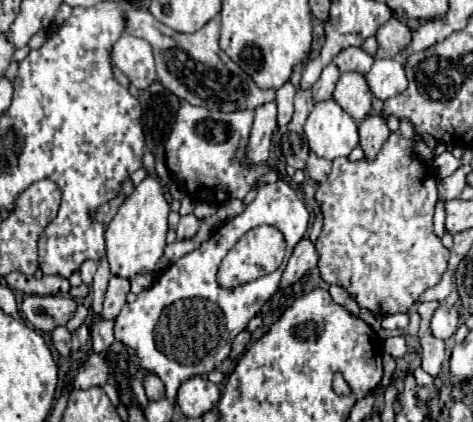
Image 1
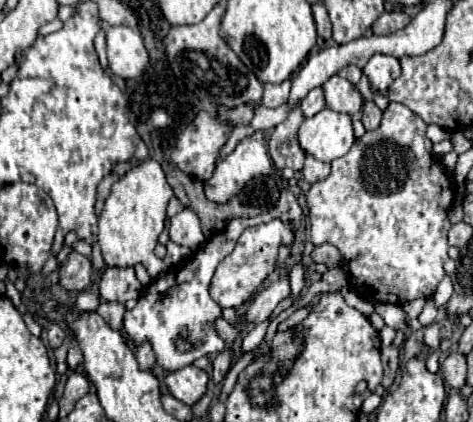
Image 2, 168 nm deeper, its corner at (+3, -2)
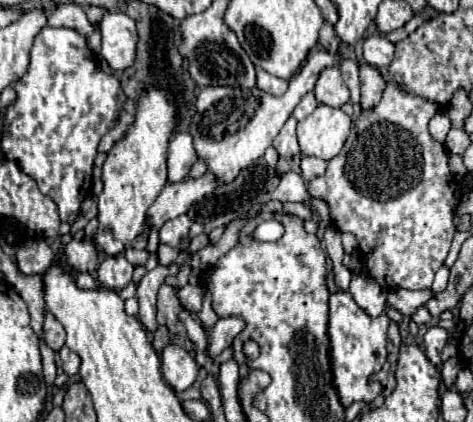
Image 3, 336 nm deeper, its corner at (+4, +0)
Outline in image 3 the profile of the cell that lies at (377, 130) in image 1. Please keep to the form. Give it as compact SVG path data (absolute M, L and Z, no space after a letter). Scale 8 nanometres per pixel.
M361 63L359 75L361 75L361 107L371 109L373 105L377 105L377 101L381 101L381 93L387 83L381 71L369 63Z

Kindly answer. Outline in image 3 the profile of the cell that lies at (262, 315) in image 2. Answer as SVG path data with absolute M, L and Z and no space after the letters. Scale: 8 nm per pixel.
M227 317L227 319L219 319L211 331L209 337L209 347L207 353L209 357L217 357L223 349L227 349L231 345L231 341L235 339L235 335L245 327L245 321L241 321L239 317Z

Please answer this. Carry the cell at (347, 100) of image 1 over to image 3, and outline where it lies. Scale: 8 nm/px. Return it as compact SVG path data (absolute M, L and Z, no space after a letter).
M335 65L325 67L319 73L319 79L315 83L313 93L315 93L315 99L319 103L329 105L329 107L341 107L343 103L349 101L349 89L341 81L341 73L339 73L339 69Z

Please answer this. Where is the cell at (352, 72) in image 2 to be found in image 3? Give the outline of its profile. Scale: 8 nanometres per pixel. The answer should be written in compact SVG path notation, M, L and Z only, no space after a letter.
M345 59L339 69L341 69L341 75L343 75L345 85L347 85L349 91L351 91L351 103L357 105L359 99L361 99L361 95L359 95L359 67L357 67L355 61Z

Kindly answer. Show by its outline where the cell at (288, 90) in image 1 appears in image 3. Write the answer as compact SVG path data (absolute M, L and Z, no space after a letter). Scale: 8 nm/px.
M257 69L257 87L271 93L271 95L281 95L287 89L287 81L279 79L279 77L273 77L263 69Z

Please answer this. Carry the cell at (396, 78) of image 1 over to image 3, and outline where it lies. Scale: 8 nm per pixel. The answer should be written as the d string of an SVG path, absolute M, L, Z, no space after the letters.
M369 35L363 39L363 55L365 61L377 69L387 69L393 59L395 45L385 39L385 35Z

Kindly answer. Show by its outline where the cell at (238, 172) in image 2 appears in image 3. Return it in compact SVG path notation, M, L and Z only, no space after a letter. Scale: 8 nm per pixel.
M205 173L203 177L191 179L191 181L167 183L159 193L157 201L147 211L147 221L145 221L147 231L159 229L165 221L187 213L195 201L213 193L215 187L217 187L217 181L211 173Z

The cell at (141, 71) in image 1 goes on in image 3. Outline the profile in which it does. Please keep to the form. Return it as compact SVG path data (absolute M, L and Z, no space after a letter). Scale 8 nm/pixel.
M107 11L99 21L99 31L103 39L101 55L113 71L123 71L135 61L137 29L135 21L125 13Z

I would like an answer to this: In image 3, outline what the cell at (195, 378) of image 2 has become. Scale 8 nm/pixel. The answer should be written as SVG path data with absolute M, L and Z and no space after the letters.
M169 343L161 353L161 371L165 381L175 391L185 391L197 379L197 363L191 353L187 353L177 343Z

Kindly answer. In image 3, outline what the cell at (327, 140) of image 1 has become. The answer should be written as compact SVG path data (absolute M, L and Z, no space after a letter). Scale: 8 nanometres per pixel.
M319 105L307 119L297 125L297 139L303 155L333 159L349 137L351 117L341 109Z

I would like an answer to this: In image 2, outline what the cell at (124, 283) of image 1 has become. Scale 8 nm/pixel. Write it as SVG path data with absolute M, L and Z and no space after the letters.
M108 267L102 273L98 287L100 287L100 299L106 303L110 301L126 303L128 299L134 299L142 293L142 285L138 283L132 267L126 267L126 269Z

